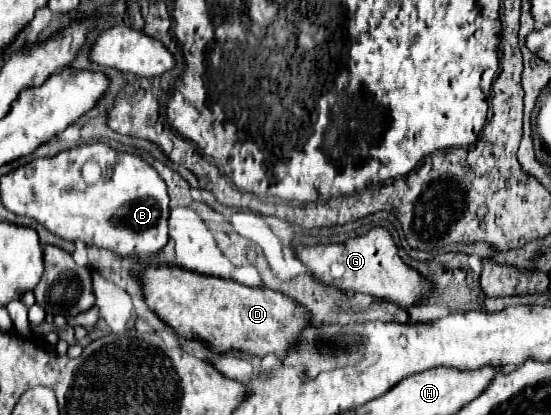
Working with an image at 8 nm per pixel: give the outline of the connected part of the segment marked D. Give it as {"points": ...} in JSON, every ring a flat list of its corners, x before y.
{"points":[[180,267,146,269,140,273,140,277,142,277,142,283,146,285,144,295,146,295,146,303,150,305,150,309,166,325,170,325,178,335,200,341,212,353,240,351,240,353,256,355,256,357,276,355,278,361,284,361,284,357,290,353,290,349,298,345,302,331,312,325,310,311,306,307,298,305,288,295,266,289,266,287,246,287,234,279,222,279,222,277,214,277,214,275,206,275,206,273,190,273]]}

